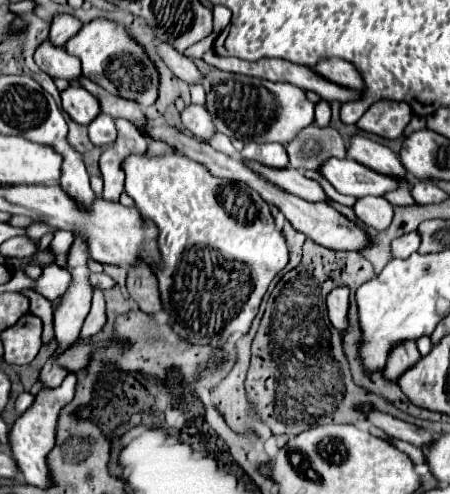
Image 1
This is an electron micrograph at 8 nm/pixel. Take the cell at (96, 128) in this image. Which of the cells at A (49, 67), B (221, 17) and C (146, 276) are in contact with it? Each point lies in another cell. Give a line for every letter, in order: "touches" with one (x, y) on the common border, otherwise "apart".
A: apart
B: apart
C: apart

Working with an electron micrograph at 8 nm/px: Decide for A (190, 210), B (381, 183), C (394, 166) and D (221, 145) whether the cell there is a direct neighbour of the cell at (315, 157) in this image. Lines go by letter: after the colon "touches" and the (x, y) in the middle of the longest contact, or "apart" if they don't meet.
A: apart
B: touches (331, 158)
C: touches (345, 149)
D: apart

